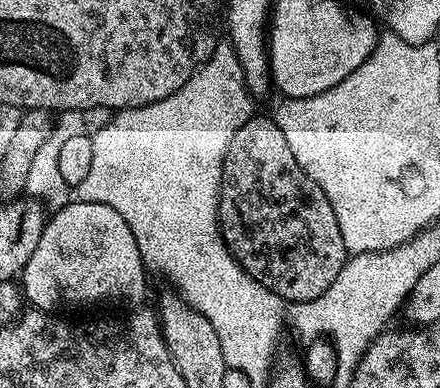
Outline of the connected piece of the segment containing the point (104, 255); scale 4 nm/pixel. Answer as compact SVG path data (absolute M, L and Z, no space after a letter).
M69 200L44 222L42 239L22 274L25 302L33 309L60 311L63 305L125 301L135 306L148 289L144 260L126 219L106 203Z

